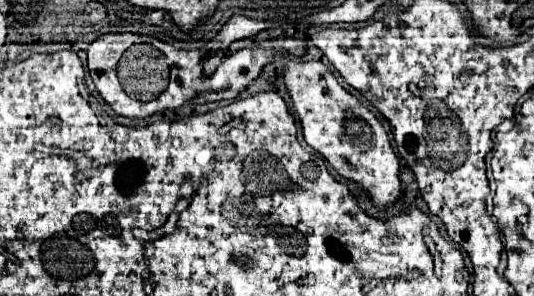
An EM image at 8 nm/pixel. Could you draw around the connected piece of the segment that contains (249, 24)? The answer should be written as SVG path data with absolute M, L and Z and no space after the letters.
M232 16L232 18L224 24L224 28L220 30L218 38L212 40L212 42L205 43L204 50L208 54L224 50L224 48L230 46L232 42L242 40L242 38L250 38L250 36L256 36L258 32L269 29L272 26L272 20L258 20L246 16Z

